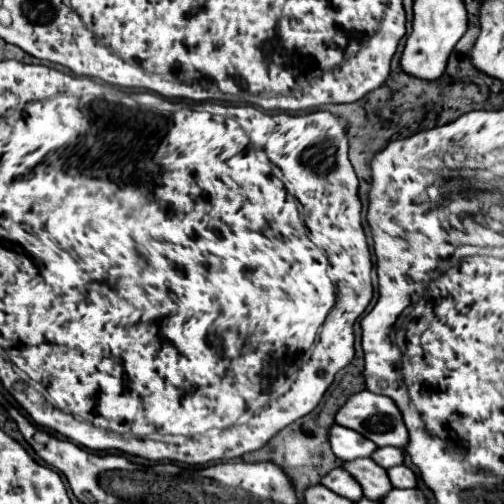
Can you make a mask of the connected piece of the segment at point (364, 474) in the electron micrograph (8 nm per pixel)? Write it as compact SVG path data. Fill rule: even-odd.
M356 458L352 462L342 462L340 468L344 468L348 474L352 474L352 478L356 478L356 482L360 482L364 498L368 500L380 500L392 490L386 470L372 462L372 458Z

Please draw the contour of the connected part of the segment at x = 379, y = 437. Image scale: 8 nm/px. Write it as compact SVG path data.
M362 390L354 396L350 396L346 400L346 404L336 412L336 424L356 430L358 434L366 436L368 440L372 440L376 446L396 446L396 448L404 448L408 444L408 430L402 422L402 414L396 408L396 404L390 398L372 394L368 390Z

